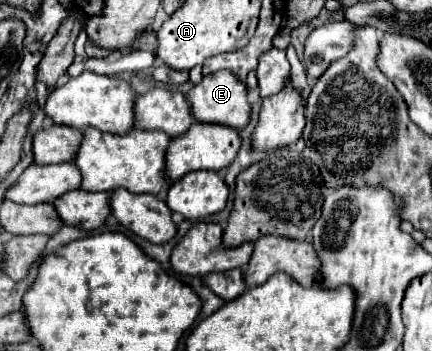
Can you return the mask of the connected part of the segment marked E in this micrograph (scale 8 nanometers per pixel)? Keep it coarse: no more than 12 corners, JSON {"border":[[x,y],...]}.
{"border":[[224,69],[186,93],[198,123],[242,129],[246,85]]}

